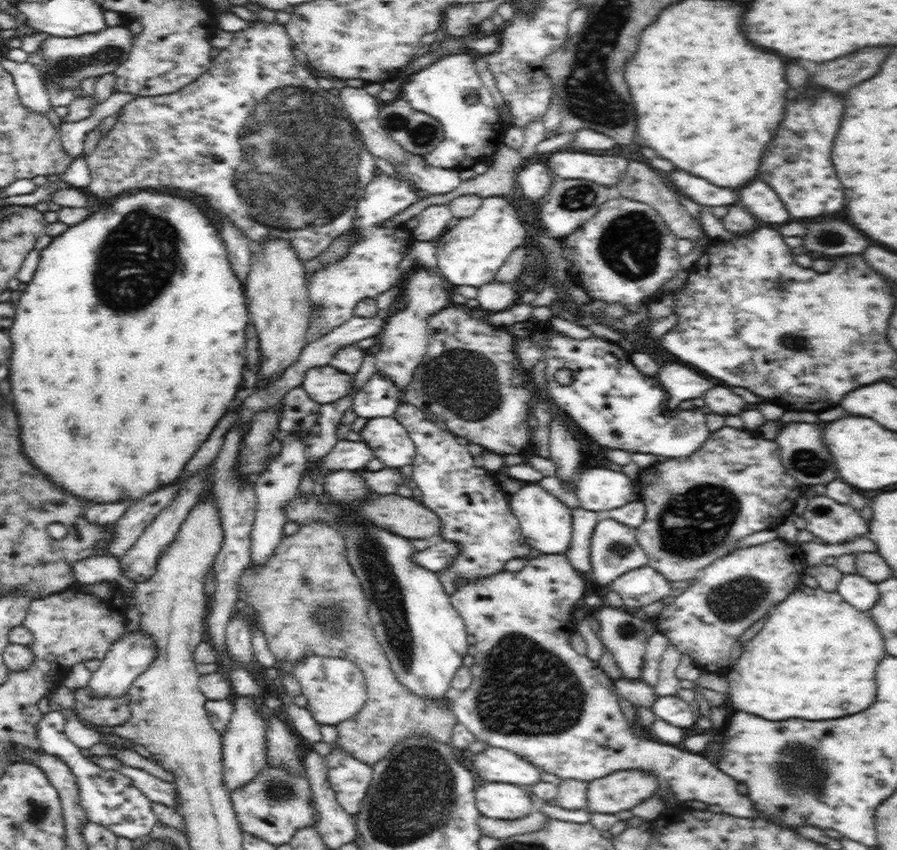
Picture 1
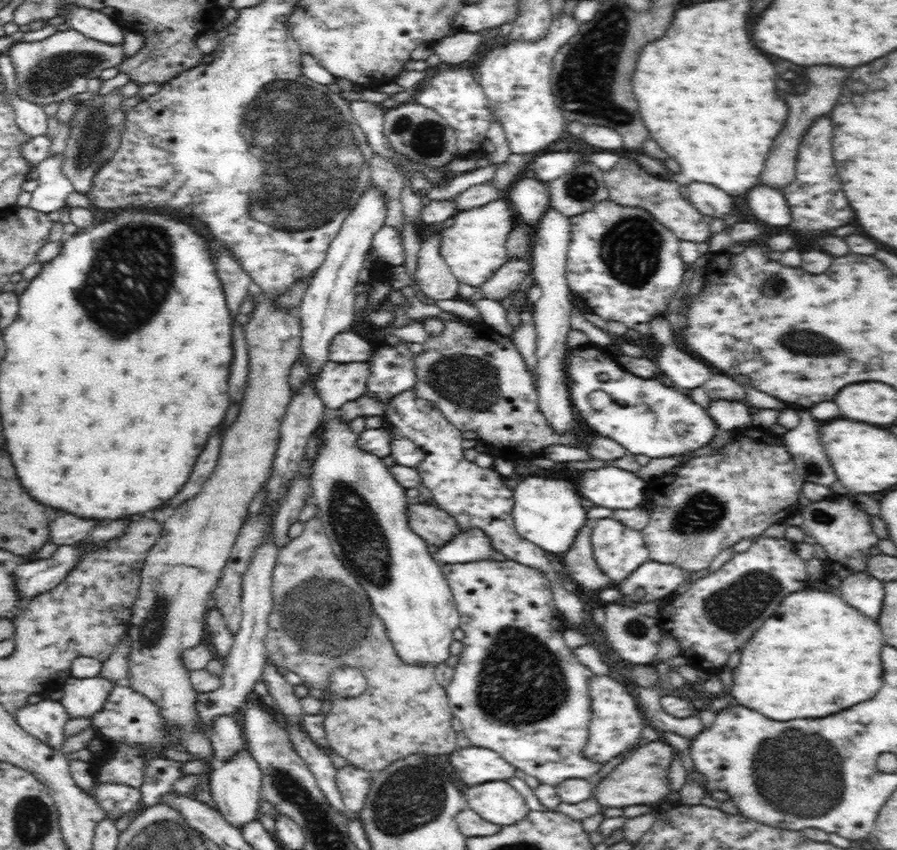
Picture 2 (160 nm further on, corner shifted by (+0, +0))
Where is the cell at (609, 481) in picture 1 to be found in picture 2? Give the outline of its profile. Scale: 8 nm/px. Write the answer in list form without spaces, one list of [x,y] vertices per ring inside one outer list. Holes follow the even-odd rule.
[[[614,466],[590,470],[574,479],[582,497],[612,511],[631,510],[647,503],[645,481]]]

